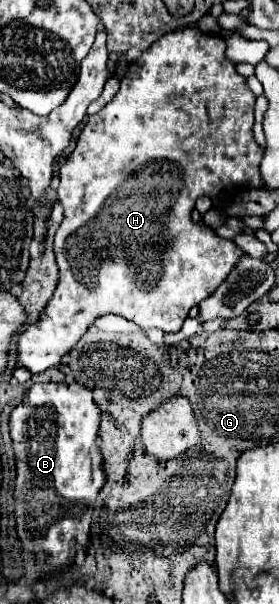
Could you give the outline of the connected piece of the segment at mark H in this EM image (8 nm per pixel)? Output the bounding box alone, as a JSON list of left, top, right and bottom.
[18,27,262,373]

